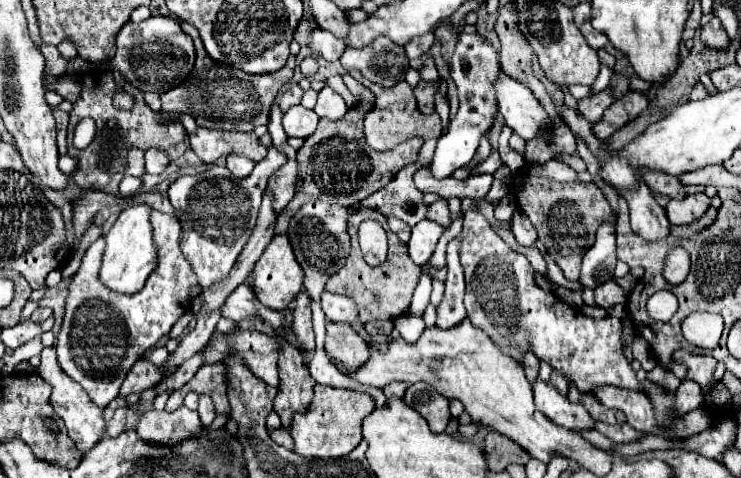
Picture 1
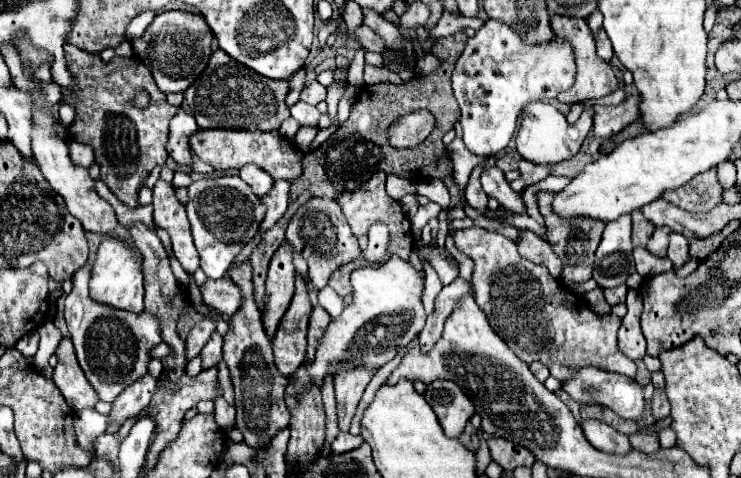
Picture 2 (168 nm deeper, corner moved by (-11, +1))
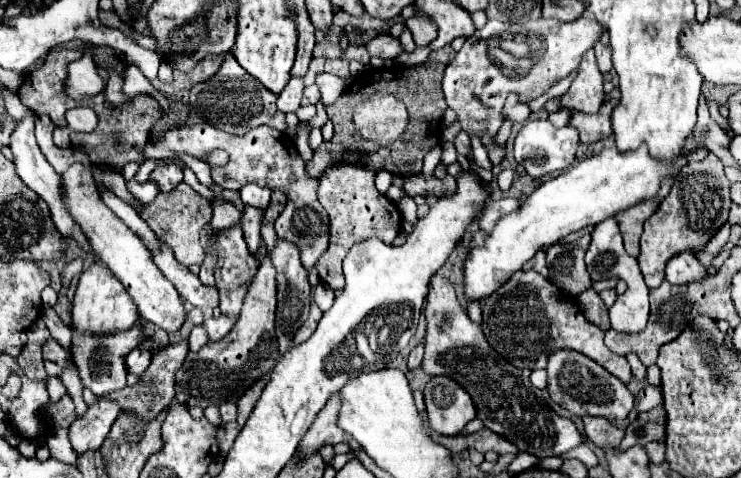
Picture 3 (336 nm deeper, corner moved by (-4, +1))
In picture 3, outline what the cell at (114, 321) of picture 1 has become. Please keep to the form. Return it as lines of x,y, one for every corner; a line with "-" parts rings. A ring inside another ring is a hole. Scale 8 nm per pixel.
135,324
127,332
119,334
109,334
109,336
85,336
73,332
73,356
75,364
79,368
79,376
83,386
91,388
95,396
101,396
111,390
121,390
125,388
125,378
127,378
127,366
125,366
125,356
139,344
141,340
141,328

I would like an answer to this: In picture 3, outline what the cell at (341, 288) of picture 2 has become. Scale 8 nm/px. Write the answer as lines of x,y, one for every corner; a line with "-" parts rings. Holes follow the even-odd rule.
341,164
341,168
329,168
329,172
325,172
325,176
319,180
317,198
329,214
329,248
321,260
317,260
317,272
329,288
343,290
345,276
341,262
347,256
349,248
367,238
379,238
385,244
391,244
399,234
401,214
397,206
375,188
375,172
371,168
361,168
361,164

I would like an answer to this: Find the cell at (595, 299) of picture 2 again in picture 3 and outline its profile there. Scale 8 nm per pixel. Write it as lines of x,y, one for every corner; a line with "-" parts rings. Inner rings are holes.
589,288
587,292
581,292
579,294
579,304
581,304
581,312
585,314
585,318
591,324
599,326
601,330
609,330
611,328
609,314
607,314
607,306
603,304
601,296
593,288

